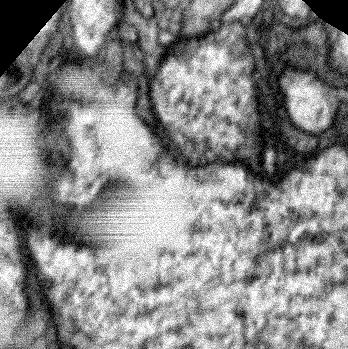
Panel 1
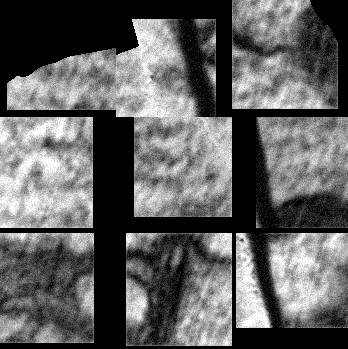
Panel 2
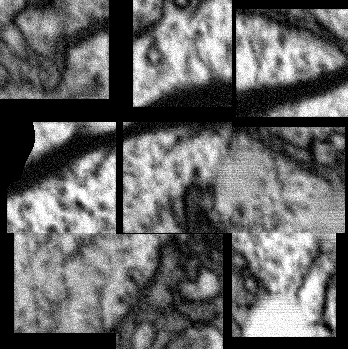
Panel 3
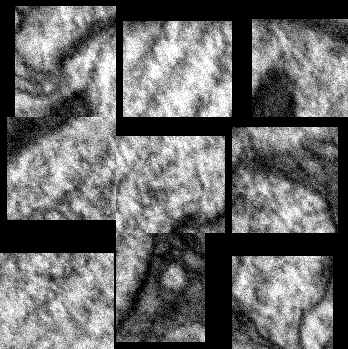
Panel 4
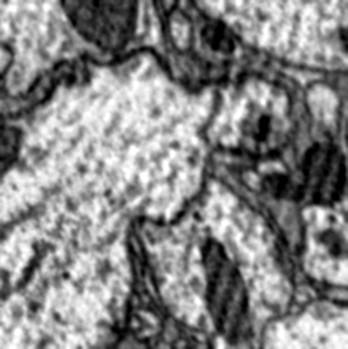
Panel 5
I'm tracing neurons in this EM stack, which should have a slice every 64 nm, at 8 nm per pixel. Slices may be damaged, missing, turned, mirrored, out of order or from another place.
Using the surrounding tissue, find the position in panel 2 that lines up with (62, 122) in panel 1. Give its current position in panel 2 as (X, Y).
(321, 308)

